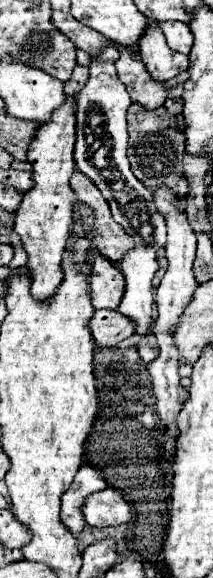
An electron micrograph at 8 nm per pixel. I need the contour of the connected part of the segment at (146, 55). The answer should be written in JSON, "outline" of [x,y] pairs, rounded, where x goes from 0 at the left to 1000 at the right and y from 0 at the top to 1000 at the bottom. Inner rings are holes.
{"outline":[[[704,40],[676,67],[657,67],[657,102],[714,137],[770,144],[883,119],[883,95],[826,92],[779,78],[779,67],[732,40]]]}

